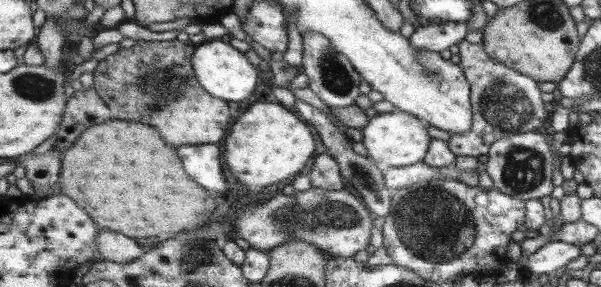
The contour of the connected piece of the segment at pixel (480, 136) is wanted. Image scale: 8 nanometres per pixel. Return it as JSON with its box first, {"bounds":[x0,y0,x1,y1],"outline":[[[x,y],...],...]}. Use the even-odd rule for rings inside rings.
{"bounds":[448,39,545,156],"outline":[[[465,39],[456,42],[460,68],[470,83],[470,107],[473,109],[473,121],[466,134],[449,134],[448,148],[455,155],[481,156],[487,154],[491,144],[509,135],[538,130],[545,126],[545,108],[541,102],[541,90],[532,77],[515,72],[486,55],[482,43],[471,44]]]}

